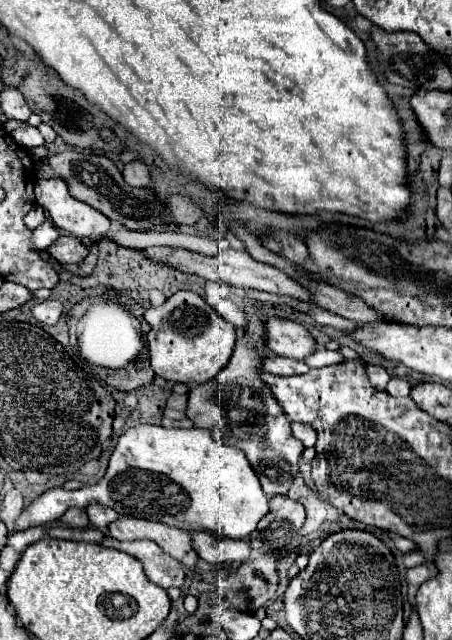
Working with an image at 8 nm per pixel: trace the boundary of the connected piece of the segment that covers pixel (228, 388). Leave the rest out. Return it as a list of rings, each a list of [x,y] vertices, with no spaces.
[[[262,316],[248,318],[248,334],[238,338],[228,366],[224,366],[224,370],[220,370],[210,382],[190,390],[186,416],[196,428],[208,428],[216,440],[240,448],[254,468],[266,496],[284,496],[288,494],[292,480],[298,476],[298,460],[304,446],[294,440],[290,434],[290,422],[280,414],[280,406],[272,402],[272,394],[264,390],[260,378],[256,378],[262,366],[260,358],[264,356],[262,320]]]

